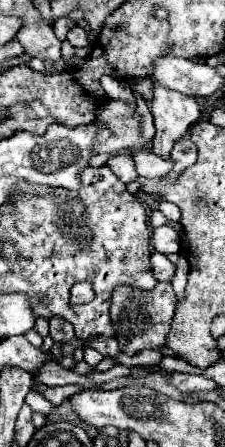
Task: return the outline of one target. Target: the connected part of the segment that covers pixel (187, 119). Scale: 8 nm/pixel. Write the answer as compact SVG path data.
M154 83L152 91L152 99L148 101L156 125L152 151L168 159L174 143L200 119L200 107L194 97L160 87L160 83Z

